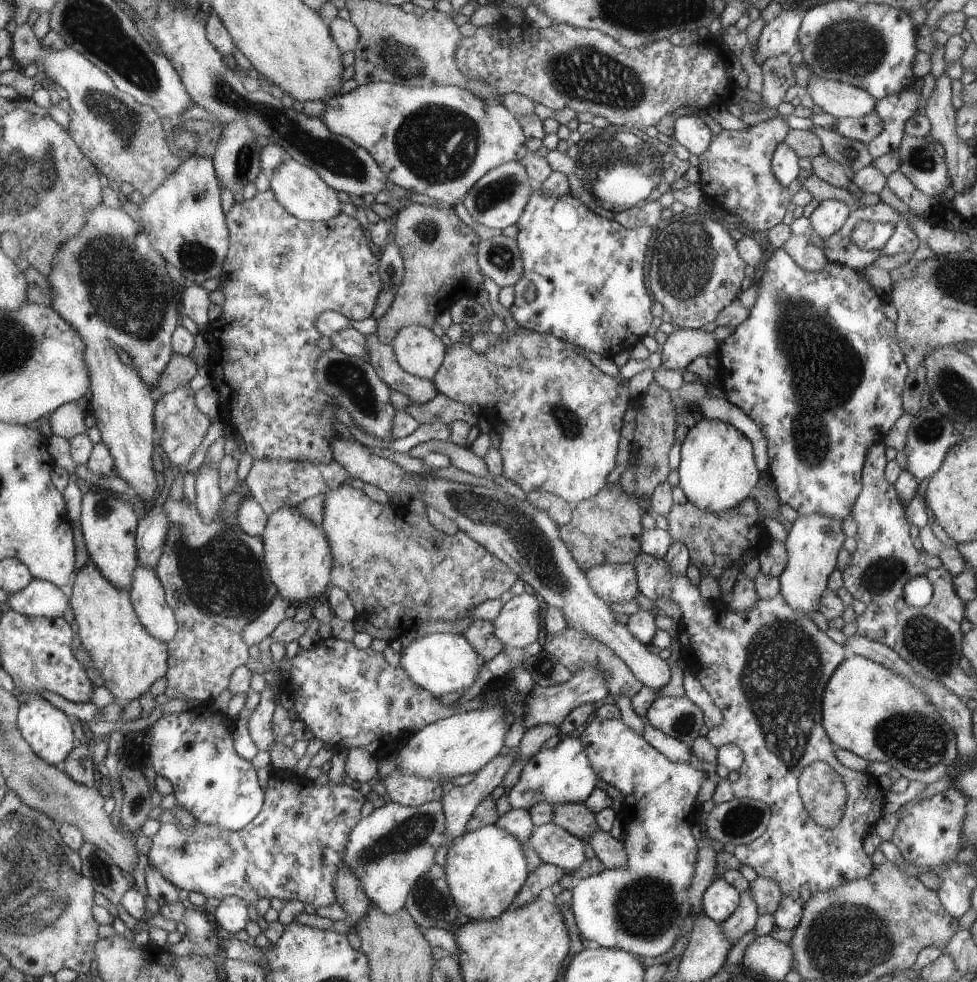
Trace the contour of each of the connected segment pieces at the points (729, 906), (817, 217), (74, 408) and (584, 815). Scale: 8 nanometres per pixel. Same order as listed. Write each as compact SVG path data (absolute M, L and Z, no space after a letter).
M724 879L712 881L699 897L704 914L718 924L738 910L741 903L741 894Z
M826 199L820 201L818 206L810 214L812 228L818 236L823 239L838 232L846 222L852 207L836 199Z
M77 402L66 403L50 414L49 423L53 434L62 438L74 438L87 432L84 410Z
M558 803L553 806L553 822L584 842L599 830L595 814L583 803Z

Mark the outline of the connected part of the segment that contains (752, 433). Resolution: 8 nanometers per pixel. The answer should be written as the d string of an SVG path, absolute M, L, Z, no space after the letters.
M704 397L697 402L704 417L734 425L753 446L755 461L760 472L768 471L767 442L762 429L741 408L718 397Z

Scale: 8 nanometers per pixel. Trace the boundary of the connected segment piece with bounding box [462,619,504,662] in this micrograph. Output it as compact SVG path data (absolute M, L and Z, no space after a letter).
M474 619L462 635L486 662L504 650L502 644L494 636L493 622Z

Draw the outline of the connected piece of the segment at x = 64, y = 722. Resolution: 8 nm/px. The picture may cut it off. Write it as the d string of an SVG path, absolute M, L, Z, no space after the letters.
M21 693L17 696L19 711L17 714L17 727L22 736L29 742L31 749L50 765L58 766L58 762L65 762L68 756L76 748L72 724L68 715L48 704L42 695L34 693Z

